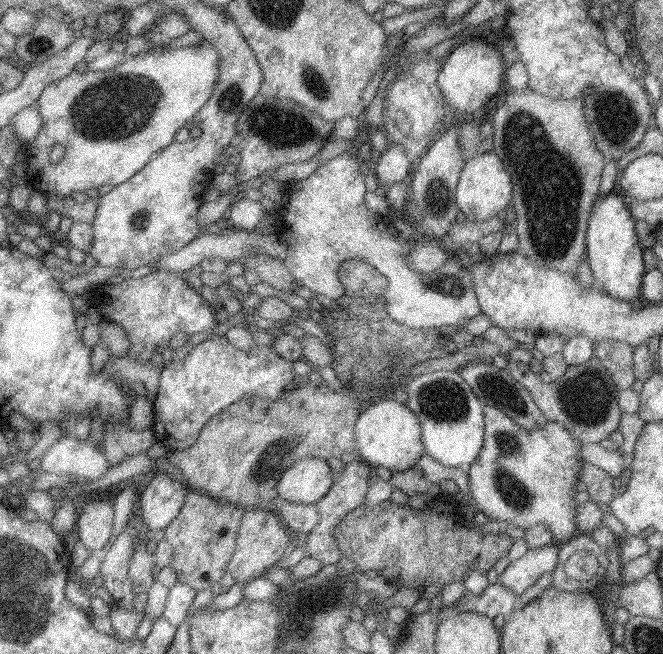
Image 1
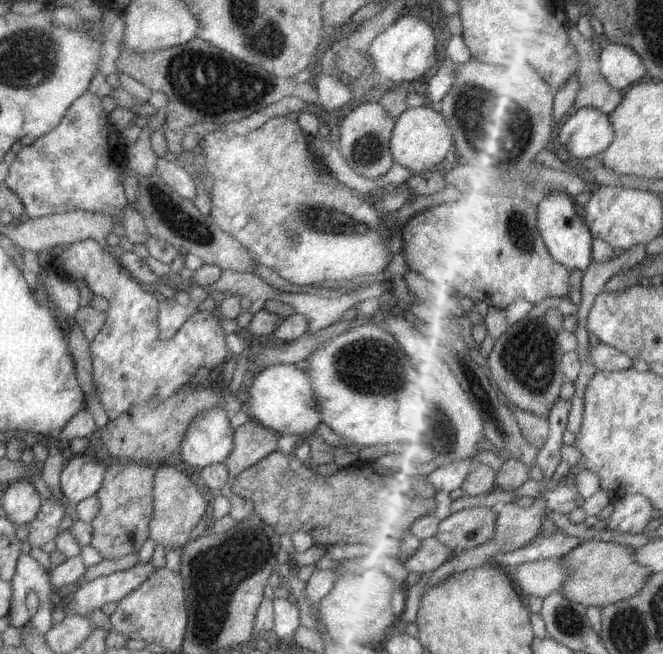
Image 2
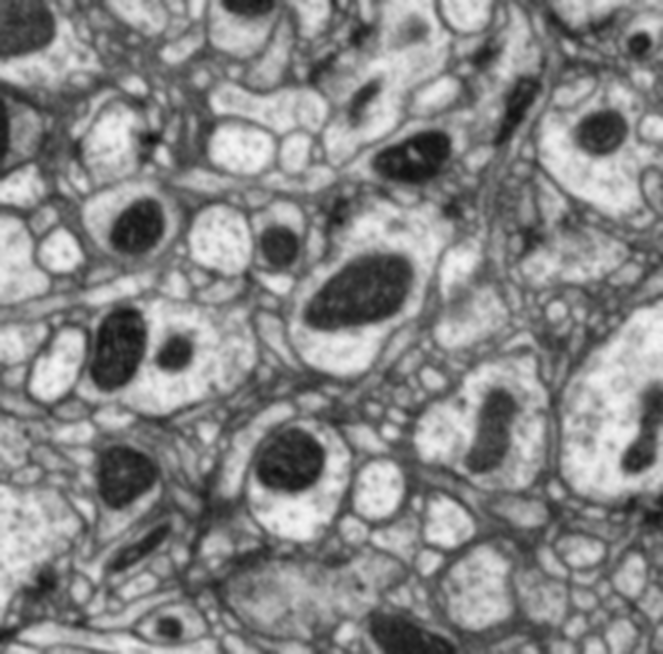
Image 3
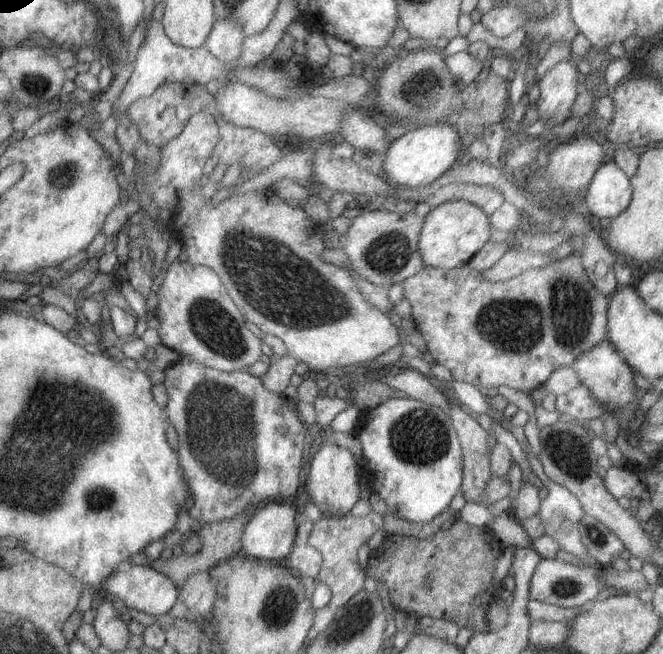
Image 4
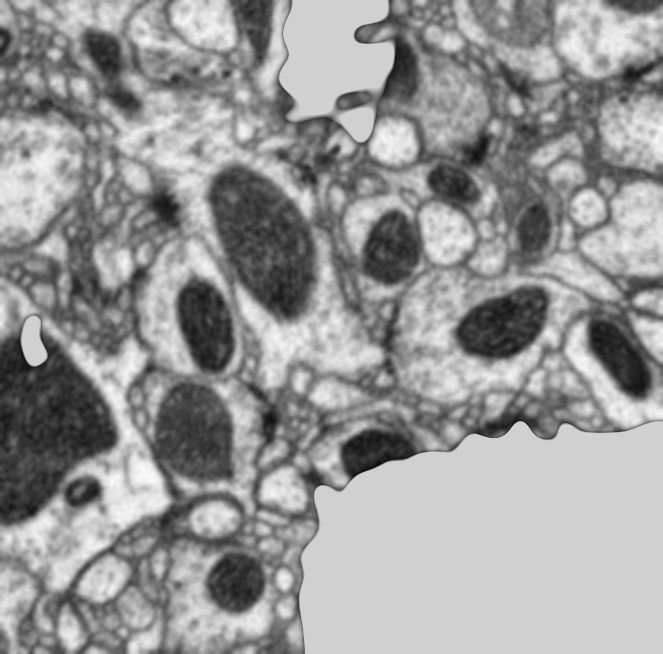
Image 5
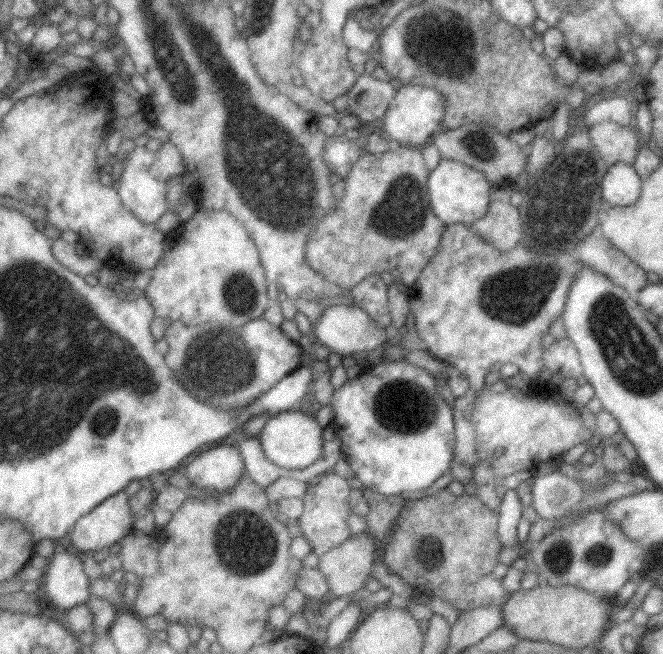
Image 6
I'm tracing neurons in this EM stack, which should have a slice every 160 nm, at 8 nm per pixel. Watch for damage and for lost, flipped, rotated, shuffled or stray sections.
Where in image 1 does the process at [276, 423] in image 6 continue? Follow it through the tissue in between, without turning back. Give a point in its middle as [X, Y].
[389, 432]

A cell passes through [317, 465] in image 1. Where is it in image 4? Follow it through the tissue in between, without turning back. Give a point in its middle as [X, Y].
[273, 531]

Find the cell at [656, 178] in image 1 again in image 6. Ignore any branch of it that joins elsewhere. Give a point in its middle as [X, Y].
[621, 185]

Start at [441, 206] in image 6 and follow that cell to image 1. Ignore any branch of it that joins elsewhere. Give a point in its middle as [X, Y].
[483, 189]

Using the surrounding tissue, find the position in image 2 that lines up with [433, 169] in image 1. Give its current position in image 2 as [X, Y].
[373, 118]

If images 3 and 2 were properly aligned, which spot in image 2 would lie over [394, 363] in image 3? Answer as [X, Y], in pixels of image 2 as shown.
[246, 281]

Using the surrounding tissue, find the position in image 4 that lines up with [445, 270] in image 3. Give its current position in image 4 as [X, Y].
[219, 284]

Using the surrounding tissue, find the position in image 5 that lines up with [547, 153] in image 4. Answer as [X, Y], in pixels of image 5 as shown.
[528, 164]

